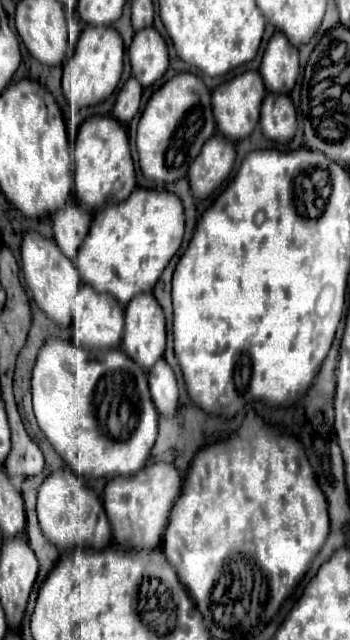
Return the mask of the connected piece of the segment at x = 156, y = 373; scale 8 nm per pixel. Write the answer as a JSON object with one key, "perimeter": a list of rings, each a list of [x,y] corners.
{"perimeter":[[[160,358],[154,368],[148,372],[150,380],[150,396],[156,404],[156,410],[160,416],[172,420],[178,408],[178,382],[172,372],[172,368],[166,364],[164,358]]]}

